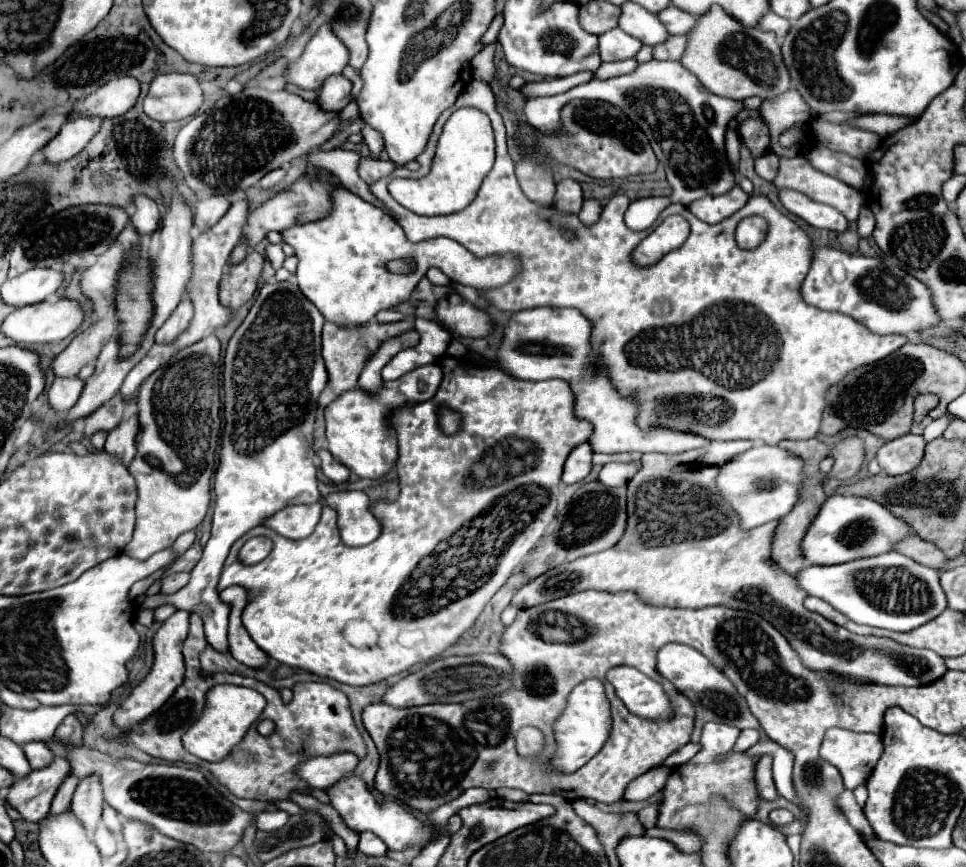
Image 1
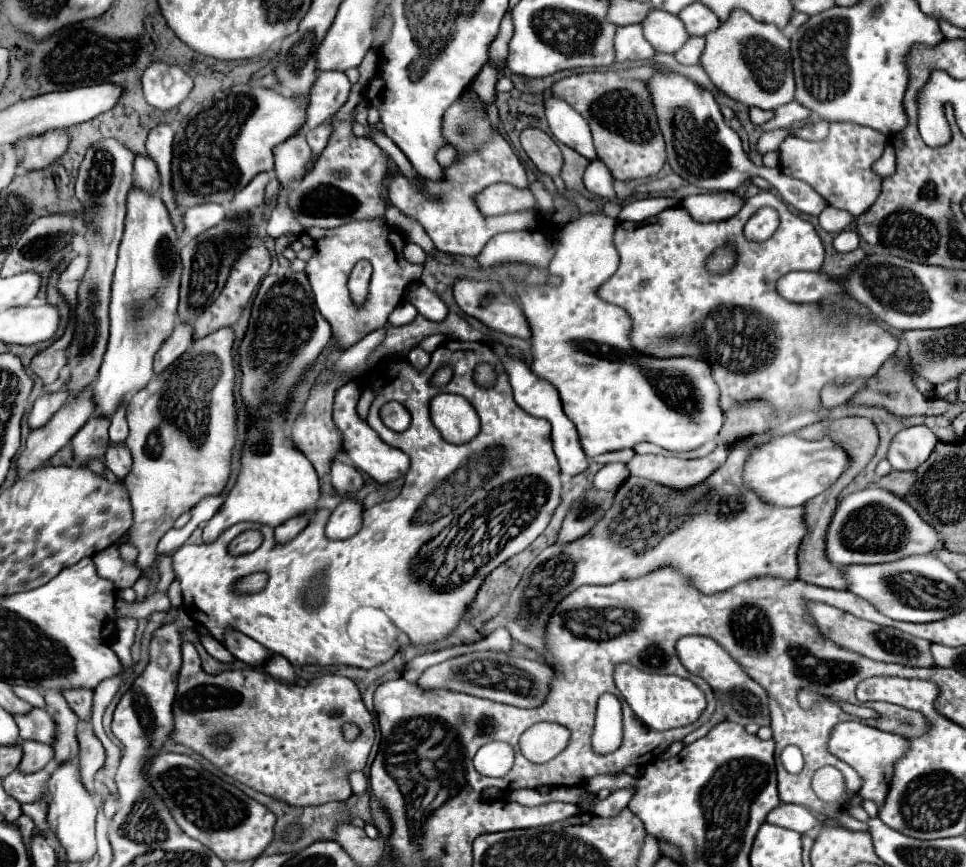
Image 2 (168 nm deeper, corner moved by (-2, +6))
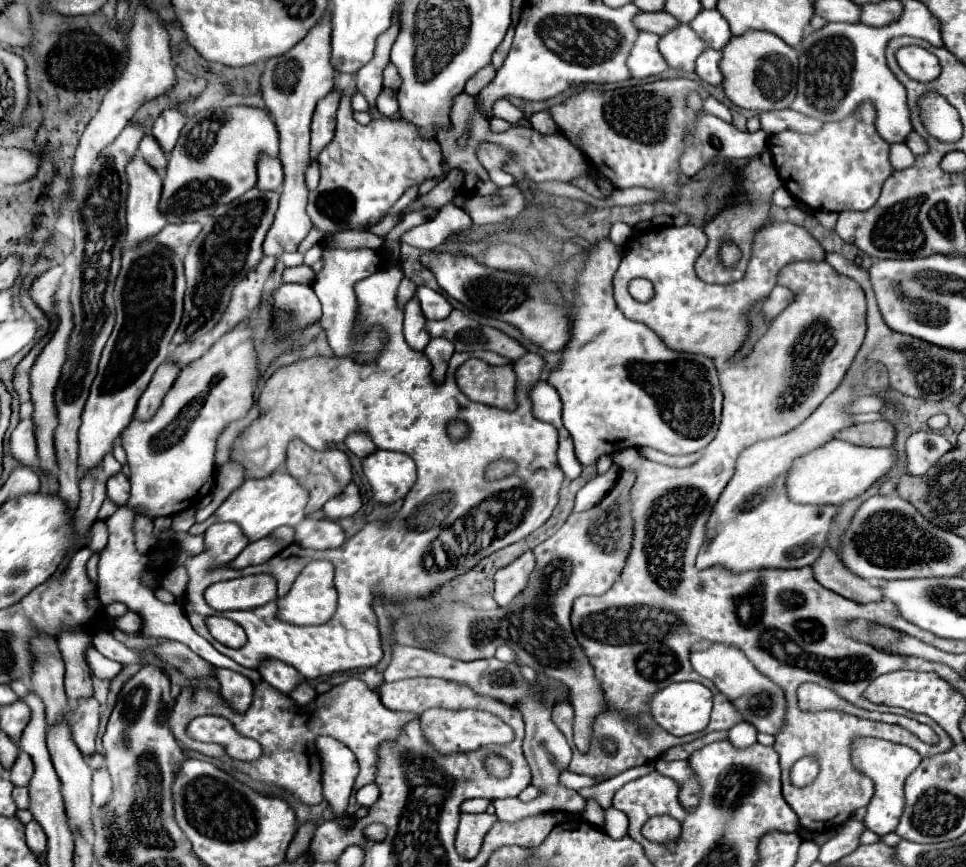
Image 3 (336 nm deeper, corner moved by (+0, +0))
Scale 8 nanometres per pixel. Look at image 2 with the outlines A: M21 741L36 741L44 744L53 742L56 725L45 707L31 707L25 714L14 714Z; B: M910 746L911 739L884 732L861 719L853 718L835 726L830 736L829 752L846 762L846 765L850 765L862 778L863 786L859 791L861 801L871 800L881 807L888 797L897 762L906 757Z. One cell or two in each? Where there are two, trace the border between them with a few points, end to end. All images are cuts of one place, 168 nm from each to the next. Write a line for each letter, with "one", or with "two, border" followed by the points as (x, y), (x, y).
A: one
B: one

